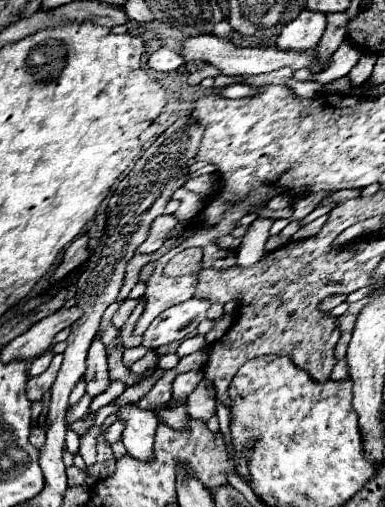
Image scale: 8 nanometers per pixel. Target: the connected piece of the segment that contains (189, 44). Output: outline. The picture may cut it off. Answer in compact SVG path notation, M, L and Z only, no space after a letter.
M213 33L209 35L197 35L197 37L185 37L181 41L183 61L203 61L213 67L217 67L223 75L257 75L257 73L269 73L281 67L291 67L293 71L311 67L319 57L315 57L315 49L311 53L291 53L291 49L279 49L279 47L237 47L227 37L217 37Z

